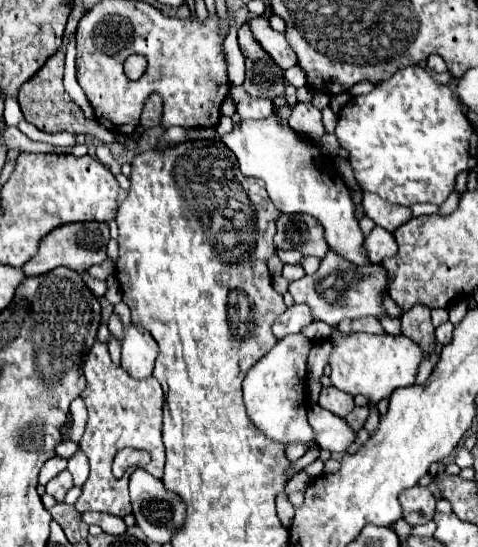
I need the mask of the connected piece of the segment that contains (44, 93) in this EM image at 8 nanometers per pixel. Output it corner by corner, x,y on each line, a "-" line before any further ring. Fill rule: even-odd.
59,50
43,64
43,68
39,72
33,74
33,78
29,78
21,86
17,98
19,98
21,112
23,112
25,120
31,122
33,126
37,126
39,130
47,132
47,134
71,132
71,134
83,134
83,136
97,138
104,144
111,144
115,140
113,133
107,130
105,126
99,126
97,120
87,120
83,110
65,92
65,88
63,88
63,66
65,66
65,54

